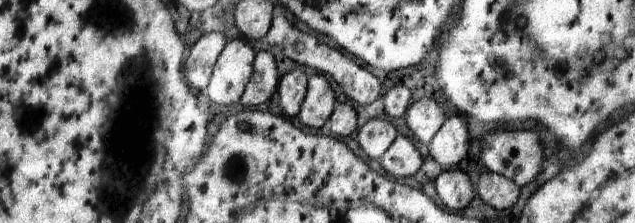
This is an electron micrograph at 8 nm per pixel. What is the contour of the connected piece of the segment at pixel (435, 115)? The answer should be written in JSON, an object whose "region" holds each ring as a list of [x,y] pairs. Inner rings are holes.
{"region":[[[432,98],[414,102],[408,107],[404,117],[414,136],[427,146],[447,119],[444,110]]]}

